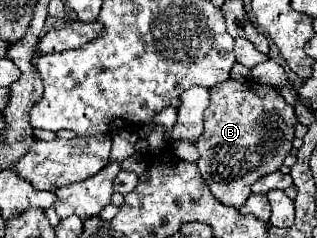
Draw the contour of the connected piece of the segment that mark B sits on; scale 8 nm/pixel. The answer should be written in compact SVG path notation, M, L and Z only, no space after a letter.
M226 80L210 88L210 106L204 110L204 134L196 142L196 148L202 154L198 160L198 168L202 178L210 186L210 192L226 206L240 208L250 196L250 186L258 178L276 172L284 164L284 158L290 154L296 114L280 114L284 108L288 106L274 86L262 86L254 80Z

